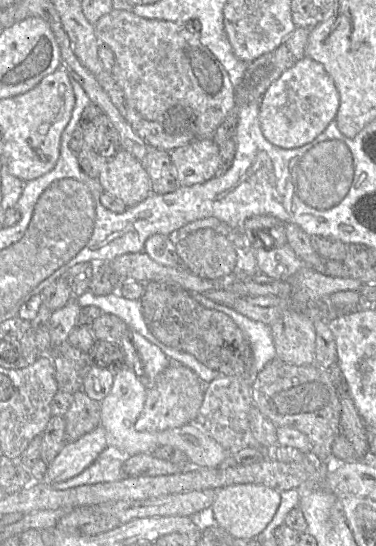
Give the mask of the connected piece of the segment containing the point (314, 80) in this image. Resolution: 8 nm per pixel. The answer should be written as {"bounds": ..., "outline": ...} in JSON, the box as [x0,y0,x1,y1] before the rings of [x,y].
{"bounds":[259,56,340,149],"outline":[[[308,56],[287,69],[260,100],[259,121],[264,137],[284,149],[313,141],[336,118],[340,95],[324,66]]]}

